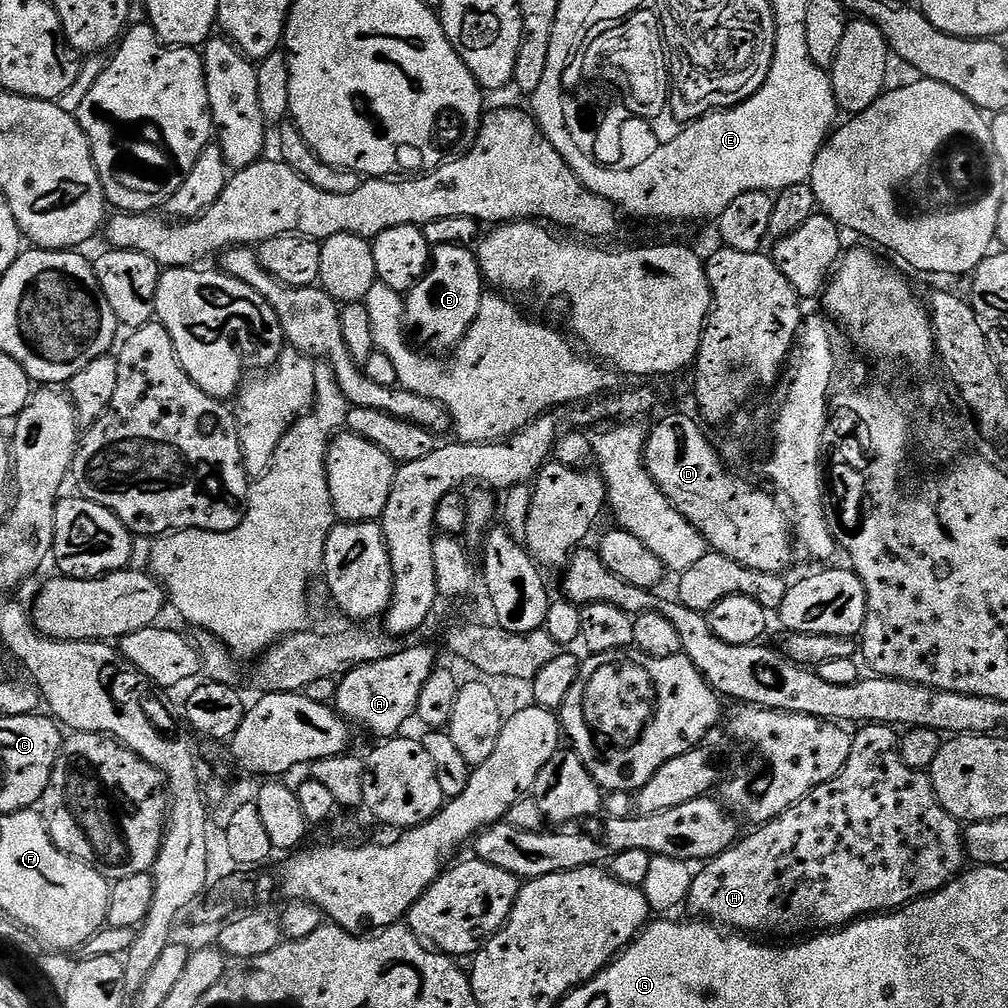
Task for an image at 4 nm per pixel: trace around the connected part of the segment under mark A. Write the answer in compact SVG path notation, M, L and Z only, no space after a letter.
M416 644L413 648L401 647L398 654L382 658L382 662L358 666L339 677L334 707L349 725L357 729L365 728L366 731L380 736L376 738L399 737L400 727L408 719L411 721L415 717L422 686L426 686L437 667L434 649L427 648L424 644Z

